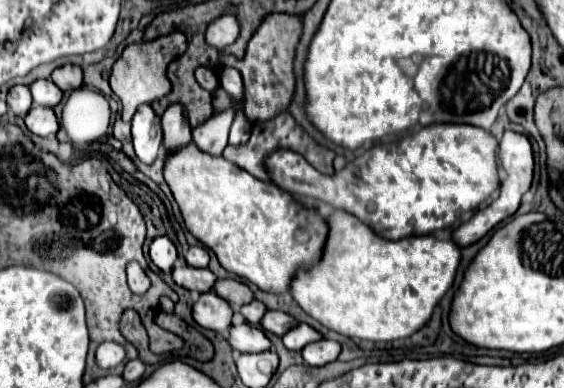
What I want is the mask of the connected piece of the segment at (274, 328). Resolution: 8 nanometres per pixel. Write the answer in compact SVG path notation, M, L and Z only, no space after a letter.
M268 310L266 316L264 316L264 322L262 322L262 328L268 330L268 332L274 332L278 336L284 336L288 330L292 330L294 326L298 326L300 322L286 314L286 312L274 312L274 310Z

